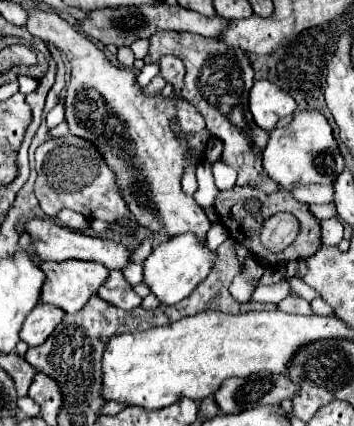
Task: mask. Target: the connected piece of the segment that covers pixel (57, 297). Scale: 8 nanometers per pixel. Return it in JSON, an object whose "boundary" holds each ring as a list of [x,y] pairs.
{"boundary":[[[59,261],[59,263],[41,263],[47,281],[41,291],[41,301],[61,307],[67,313],[81,311],[87,305],[87,299],[95,295],[99,283],[107,279],[109,269],[93,261]]]}

